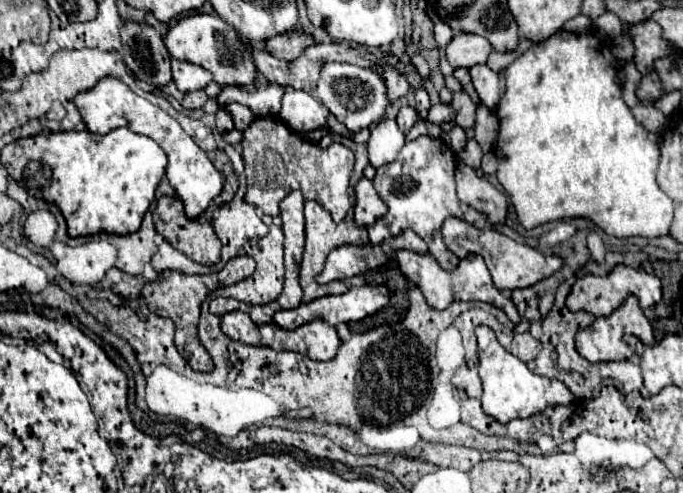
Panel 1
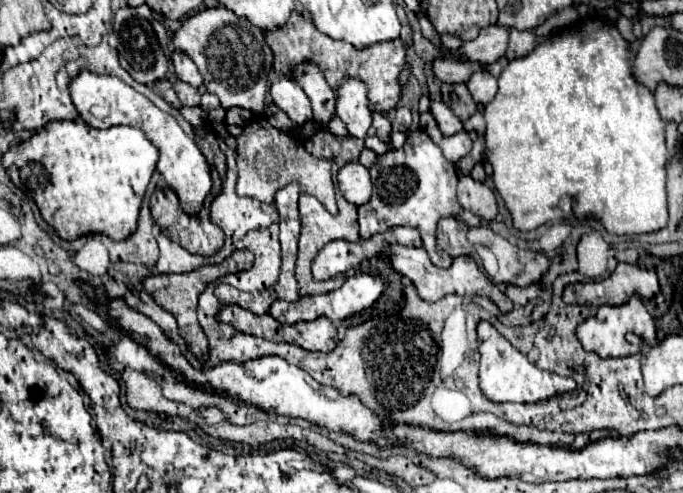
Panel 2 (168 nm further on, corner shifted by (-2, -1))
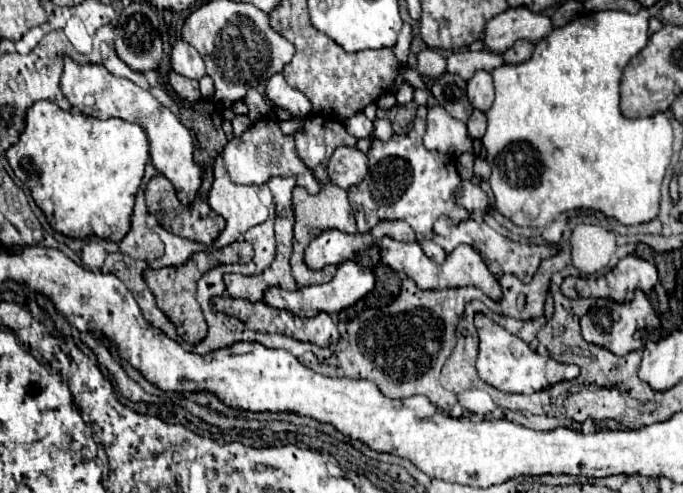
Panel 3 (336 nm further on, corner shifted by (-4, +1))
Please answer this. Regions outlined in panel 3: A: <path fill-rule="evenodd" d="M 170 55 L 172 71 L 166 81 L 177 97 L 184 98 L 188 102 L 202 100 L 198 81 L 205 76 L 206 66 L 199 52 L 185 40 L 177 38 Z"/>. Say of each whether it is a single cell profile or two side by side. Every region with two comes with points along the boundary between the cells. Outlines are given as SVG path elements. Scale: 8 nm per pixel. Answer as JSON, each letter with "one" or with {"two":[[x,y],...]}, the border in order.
{"A":{"two":[[172,71],[185,76],[198,80]]}}

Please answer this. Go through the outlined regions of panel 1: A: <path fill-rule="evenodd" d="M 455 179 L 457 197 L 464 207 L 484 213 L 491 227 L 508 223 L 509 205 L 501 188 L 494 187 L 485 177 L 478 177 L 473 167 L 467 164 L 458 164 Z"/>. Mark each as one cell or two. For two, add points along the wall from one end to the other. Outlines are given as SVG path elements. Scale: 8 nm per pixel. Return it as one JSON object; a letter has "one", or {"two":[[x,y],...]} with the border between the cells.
{"A":"one"}

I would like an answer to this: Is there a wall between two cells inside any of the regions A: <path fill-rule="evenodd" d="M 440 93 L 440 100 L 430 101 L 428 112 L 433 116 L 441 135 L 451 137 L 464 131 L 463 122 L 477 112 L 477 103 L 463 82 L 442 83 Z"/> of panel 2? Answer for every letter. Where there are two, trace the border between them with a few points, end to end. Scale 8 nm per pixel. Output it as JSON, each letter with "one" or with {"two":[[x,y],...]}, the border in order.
{"A":{"two":[[440,100],[451,111],[462,122]]}}

